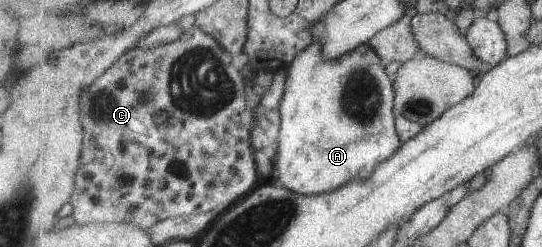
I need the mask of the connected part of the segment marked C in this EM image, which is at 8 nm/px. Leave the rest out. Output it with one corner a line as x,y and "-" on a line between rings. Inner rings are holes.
193,26
192,29
181,35
179,40
167,43
157,48
134,48
128,50
119,61
109,70
106,70
94,84
91,84
81,94
81,122
84,126
84,143
79,163
79,170
76,172
76,187
65,214
65,220
73,223
86,225
100,222
131,222
139,228
149,229
162,220
178,216
197,216
211,212
215,208
226,210
234,203
239,203
254,188
259,173
255,164
255,150
251,144
251,128
255,126
255,118
258,115
258,107
252,103
249,97
247,102
239,102
237,88
243,90
243,75
235,72
231,66
231,55
227,49
211,34
203,32
201,28
-
213,72
213,94
203,94
211,84
207,82
207,76

